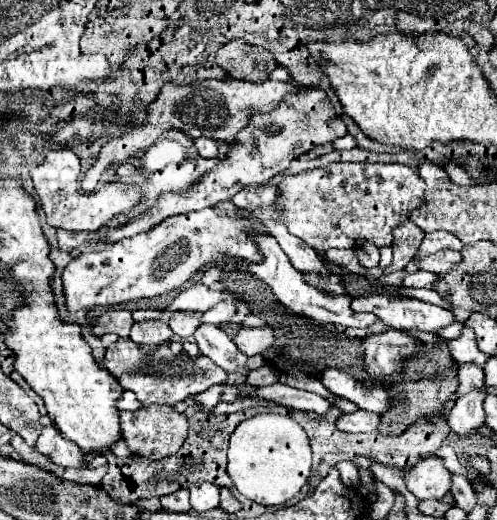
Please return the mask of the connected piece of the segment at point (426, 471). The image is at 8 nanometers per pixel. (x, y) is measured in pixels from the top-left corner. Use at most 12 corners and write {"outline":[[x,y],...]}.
{"outline":[[426,457],[406,471],[404,483],[420,501],[450,491],[442,459]]}

